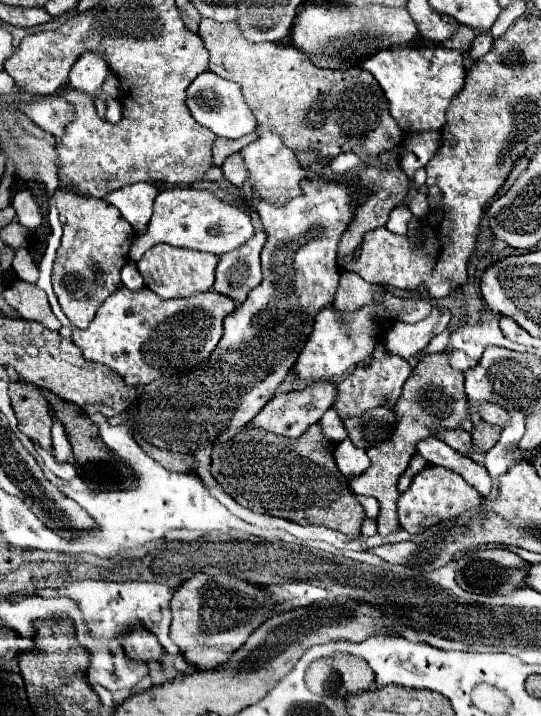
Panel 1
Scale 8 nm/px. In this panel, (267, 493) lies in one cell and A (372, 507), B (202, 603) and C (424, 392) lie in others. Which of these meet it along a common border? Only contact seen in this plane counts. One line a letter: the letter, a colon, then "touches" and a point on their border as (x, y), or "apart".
A: touches (360, 503)
B: apart
C: touches (350, 488)

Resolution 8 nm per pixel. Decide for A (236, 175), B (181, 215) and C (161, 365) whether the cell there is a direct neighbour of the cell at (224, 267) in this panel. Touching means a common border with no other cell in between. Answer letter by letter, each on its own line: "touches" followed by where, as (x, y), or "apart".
A: apart
B: touches (239, 245)
C: touches (225, 295)

